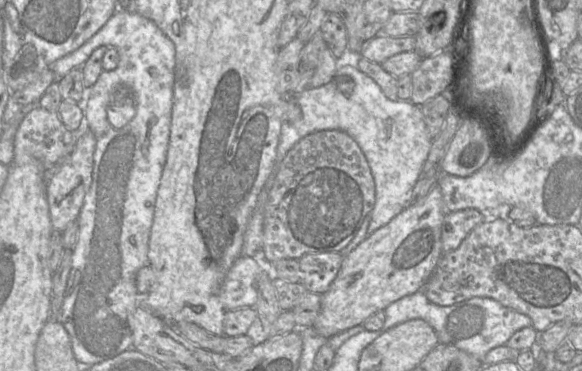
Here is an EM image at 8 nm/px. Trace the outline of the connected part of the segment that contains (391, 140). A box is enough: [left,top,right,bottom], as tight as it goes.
[277,66,432,255]

